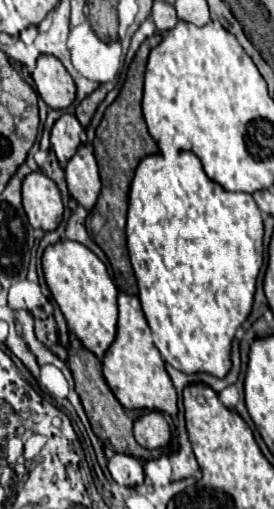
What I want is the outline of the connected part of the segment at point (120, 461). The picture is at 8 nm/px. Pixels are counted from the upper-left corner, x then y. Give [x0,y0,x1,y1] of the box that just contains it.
[108,452,144,486]

